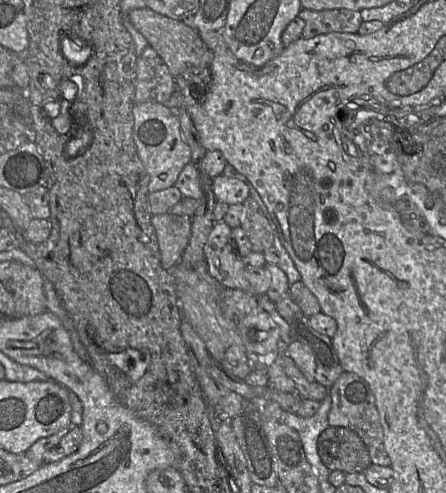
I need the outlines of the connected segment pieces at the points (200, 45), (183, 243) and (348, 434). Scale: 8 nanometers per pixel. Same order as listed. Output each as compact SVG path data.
M147 7L131 10L128 17L132 25L163 59L174 78L176 89L181 94L194 94L209 86L212 79L210 69L212 52L198 31L188 22L171 19Z
M169 212L152 215L151 221L156 231L161 265L167 271L172 271L181 260L189 243L191 220L191 217Z
M329 425L318 437L317 451L330 471L339 470L345 474L363 472L372 464L363 440L346 427Z

